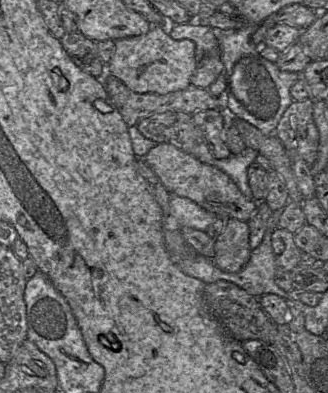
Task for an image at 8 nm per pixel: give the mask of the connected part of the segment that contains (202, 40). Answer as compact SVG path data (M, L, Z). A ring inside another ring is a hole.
M189 22L171 25L169 29L169 35L174 40L188 39L195 44L196 68L191 78L191 84L195 87L208 89L224 73L219 46L219 33L222 31Z

